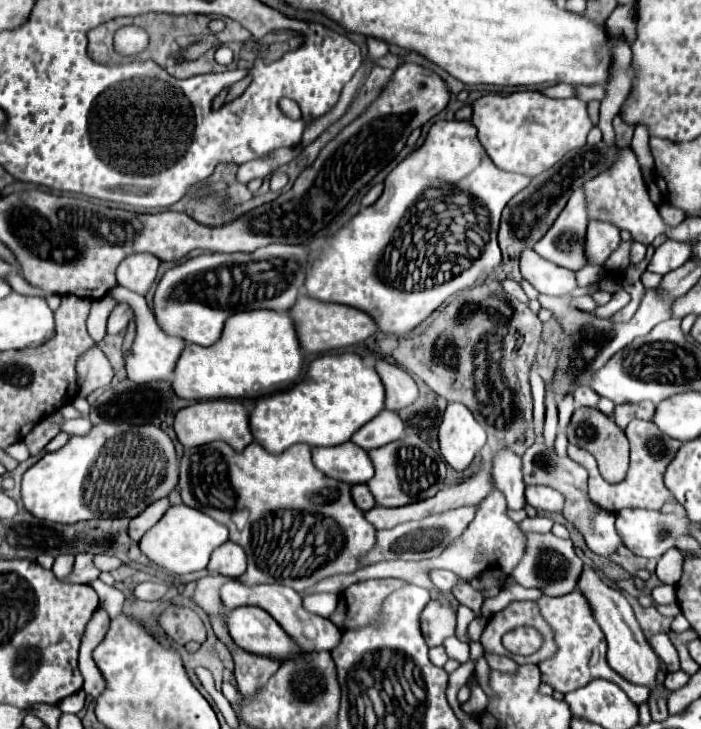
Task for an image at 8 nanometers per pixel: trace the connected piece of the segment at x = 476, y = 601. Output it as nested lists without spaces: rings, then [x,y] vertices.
[[[466,583],[466,587],[458,587],[458,591],[454,591],[454,595],[456,595],[458,603],[462,603],[462,605],[466,605],[466,607],[470,607],[470,609],[474,611],[476,619],[482,617],[482,603],[484,603],[484,597],[482,597],[476,589],[472,589],[472,585]]]

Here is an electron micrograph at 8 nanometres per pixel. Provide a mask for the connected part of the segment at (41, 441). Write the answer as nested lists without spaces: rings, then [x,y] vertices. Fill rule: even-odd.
[[[54,413],[32,427],[32,431],[22,439],[26,443],[30,455],[40,453],[60,433],[60,421],[62,421],[62,415]]]

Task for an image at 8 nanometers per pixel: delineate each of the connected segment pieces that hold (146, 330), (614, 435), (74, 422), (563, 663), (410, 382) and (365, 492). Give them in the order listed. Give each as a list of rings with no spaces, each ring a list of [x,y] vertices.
[[[116,287],[116,291],[112,291],[112,295],[116,295],[116,299],[126,301],[134,313],[136,313],[136,339],[134,345],[130,349],[130,353],[126,355],[126,371],[128,371],[128,379],[134,383],[150,383],[150,381],[168,381],[174,375],[174,367],[176,361],[180,357],[180,353],[186,347],[186,341],[180,337],[172,337],[168,333],[162,331],[162,327],[158,325],[156,317],[150,313],[146,299],[124,289],[124,287]]]
[[[590,407],[576,409],[572,415],[572,421],[568,425],[568,441],[572,445],[578,445],[578,447],[590,451],[596,457],[598,469],[608,483],[620,483],[626,477],[628,465],[630,465],[628,439],[624,435],[624,431],[610,417],[606,417],[602,411],[590,409]]]
[[[82,417],[80,419],[68,419],[62,423],[62,431],[70,433],[70,435],[86,435],[90,431],[90,427],[92,427],[90,419],[82,419]]]
[[[580,589],[572,591],[570,595],[561,597],[542,595],[536,603],[538,603],[540,615],[552,627],[554,641],[556,641],[556,647],[558,647],[558,651],[552,657],[544,659],[538,665],[540,667],[540,673],[542,673],[542,681],[550,683],[554,687],[554,691],[568,693],[568,691],[574,691],[574,689],[580,689],[580,687],[588,685],[594,679],[608,679],[608,681],[616,683],[630,697],[632,703],[640,705],[642,701],[648,699],[650,687],[634,685],[634,683],[622,679],[606,663],[606,639],[604,639],[604,633],[602,633],[600,625],[596,623],[594,613],[592,613],[592,607],[590,607],[588,599],[582,595]]]
[[[380,359],[376,363],[376,371],[386,387],[386,409],[400,411],[400,409],[416,403],[418,385],[404,369]]]
[[[364,483],[352,485],[352,497],[354,497],[354,503],[356,503],[362,511],[370,511],[370,509],[376,505],[374,495],[370,493],[368,485],[364,485]]]

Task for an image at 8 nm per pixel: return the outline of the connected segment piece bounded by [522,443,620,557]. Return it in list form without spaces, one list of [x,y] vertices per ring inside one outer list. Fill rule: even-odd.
[[[534,443],[524,455],[522,455],[522,473],[524,473],[524,485],[548,485],[558,489],[564,497],[566,497],[566,511],[564,517],[576,525],[576,529],[582,531],[588,547],[602,557],[608,557],[616,551],[616,547],[620,545],[620,537],[614,529],[614,513],[602,511],[600,507],[594,507],[594,503],[590,503],[588,491],[586,491],[586,469],[580,467],[578,463],[570,461],[570,459],[562,459],[558,457],[554,451],[548,451],[544,447],[544,443]]]

